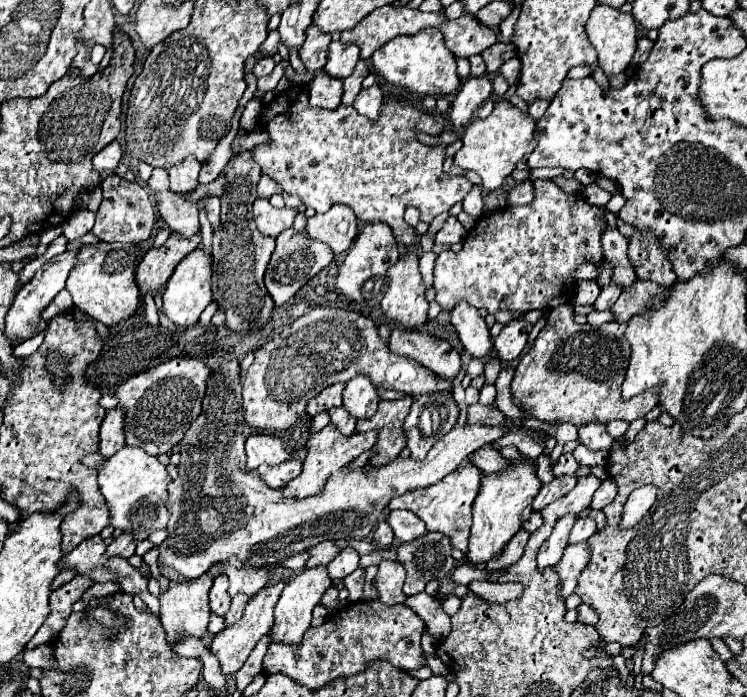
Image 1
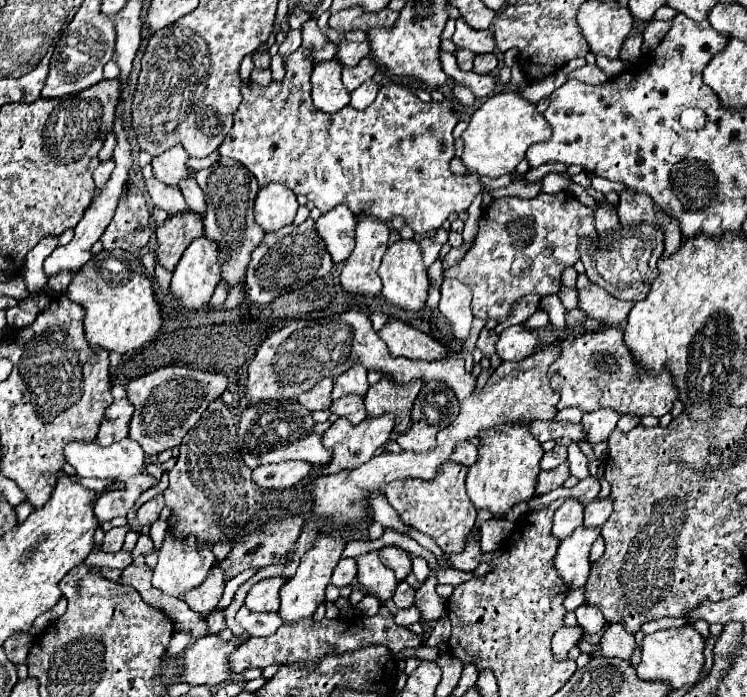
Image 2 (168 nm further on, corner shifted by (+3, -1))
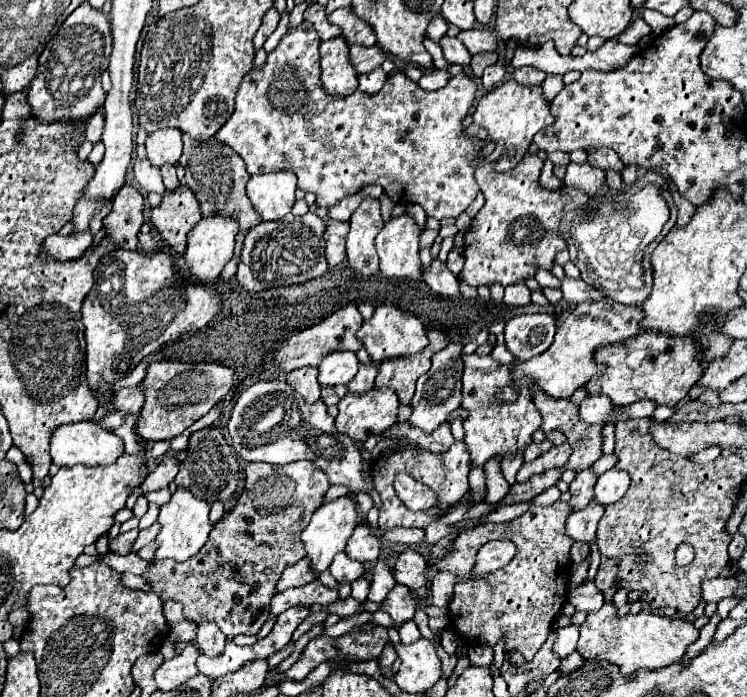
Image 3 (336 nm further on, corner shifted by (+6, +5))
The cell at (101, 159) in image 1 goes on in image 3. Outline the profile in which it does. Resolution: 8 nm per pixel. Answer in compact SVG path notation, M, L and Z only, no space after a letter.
M102 110L94 112L94 114L88 118L88 122L86 122L86 138L88 138L92 144L98 144L100 138L102 138L102 122L104 122Z

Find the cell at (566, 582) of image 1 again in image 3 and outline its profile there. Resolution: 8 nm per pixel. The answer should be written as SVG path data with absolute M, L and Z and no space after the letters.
M594 500L580 512L572 512L566 520L566 534L574 542L592 542L600 518L604 516L604 506L598 506Z

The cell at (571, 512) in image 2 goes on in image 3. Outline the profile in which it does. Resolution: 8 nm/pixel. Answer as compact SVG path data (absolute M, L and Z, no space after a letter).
M582 470L578 472L576 480L570 484L570 510L572 512L578 512L582 510L584 506L590 504L590 500L594 498L594 482L596 482L596 474L592 470Z

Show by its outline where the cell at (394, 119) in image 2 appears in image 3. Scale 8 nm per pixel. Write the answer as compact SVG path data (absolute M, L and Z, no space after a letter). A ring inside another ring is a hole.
M302 22L298 28L286 32L286 36L280 40L280 44L276 46L274 52L268 54L268 60L262 68L254 68L246 74L246 78L242 78L238 94L236 94L236 110L230 116L230 120L222 126L222 130L218 130L216 140L222 144L228 144L244 162L246 162L246 170L250 174L264 174L264 172L278 172L278 170L288 170L294 172L298 176L298 188L304 192L314 192L316 194L316 204L318 206L326 206L326 208L334 208L342 198L346 198L348 194L354 194L358 190L362 190L368 184L380 184L384 188L384 194L396 202L396 204L420 204L424 208L424 212L430 218L442 220L442 218L456 218L458 214L462 214L472 200L478 194L478 182L474 178L474 170L476 166L472 164L472 158L476 158L476 150L482 148L480 142L470 140L464 130L462 130L462 118L468 114L474 98L476 98L476 84L466 76L466 74L458 74L454 78L448 80L448 84L436 92L426 92L422 90L416 82L412 82L406 74L396 72L390 74L384 88L378 94L362 94L360 90L356 90L354 94L346 96L346 98L338 98L338 96L330 96L320 88L320 54L318 54L318 46L320 46L320 38L316 34L316 30ZM278 74L290 74L290 78L294 78L294 82L298 82L298 86L302 86L302 102L298 102L298 106L290 106L290 110L282 110L282 106L274 106L274 102L270 102L270 90L274 90L274 82L278 82Z

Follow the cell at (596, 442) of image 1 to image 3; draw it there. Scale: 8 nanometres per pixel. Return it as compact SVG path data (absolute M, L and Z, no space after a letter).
M588 396L580 404L580 418L588 424L604 424L612 418L616 406L606 396Z

